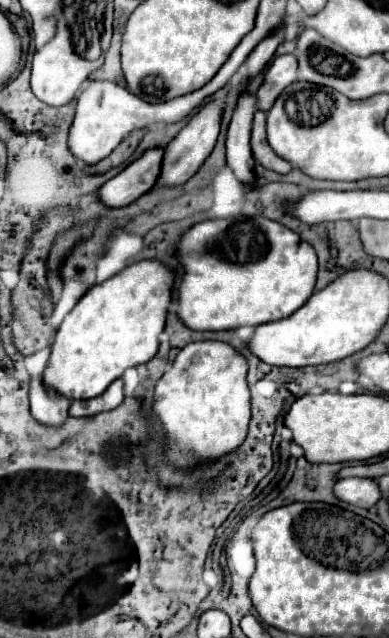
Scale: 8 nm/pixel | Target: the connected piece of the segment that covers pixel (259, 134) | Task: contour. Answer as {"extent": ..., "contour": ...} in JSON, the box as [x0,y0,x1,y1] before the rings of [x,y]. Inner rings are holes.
{"extent":[250,109,292,173],"contour":[[[260,109],[254,113],[254,127],[252,127],[250,145],[252,145],[252,153],[254,153],[256,161],[260,165],[264,165],[266,169],[272,169],[278,173],[288,173],[292,169],[292,165],[286,159],[278,157],[272,151],[272,147],[268,145],[268,141],[266,141],[266,113]]]}

